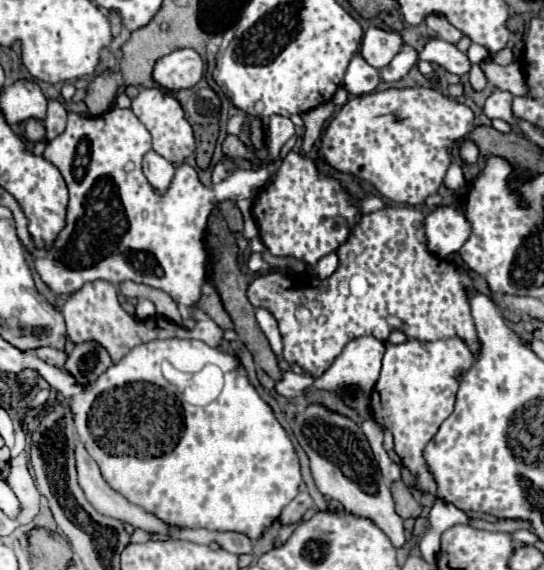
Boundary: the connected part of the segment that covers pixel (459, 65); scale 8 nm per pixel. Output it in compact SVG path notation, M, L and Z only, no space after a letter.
M439 37L427 39L419 57L445 67L447 71L455 71L455 73L467 73L471 69L471 61L469 61L467 53L459 51L455 45L443 41Z

